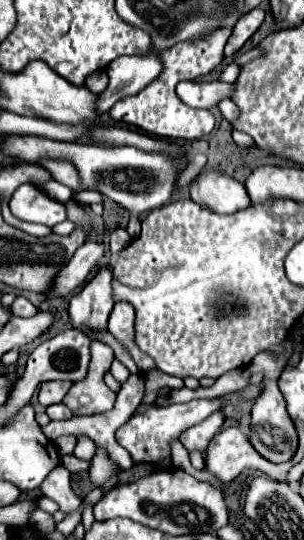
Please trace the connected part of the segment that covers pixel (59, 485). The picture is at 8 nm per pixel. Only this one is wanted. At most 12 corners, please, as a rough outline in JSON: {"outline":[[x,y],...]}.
{"outline":[[58,466],[40,490],[66,516],[82,506],[70,486],[70,472]]}

